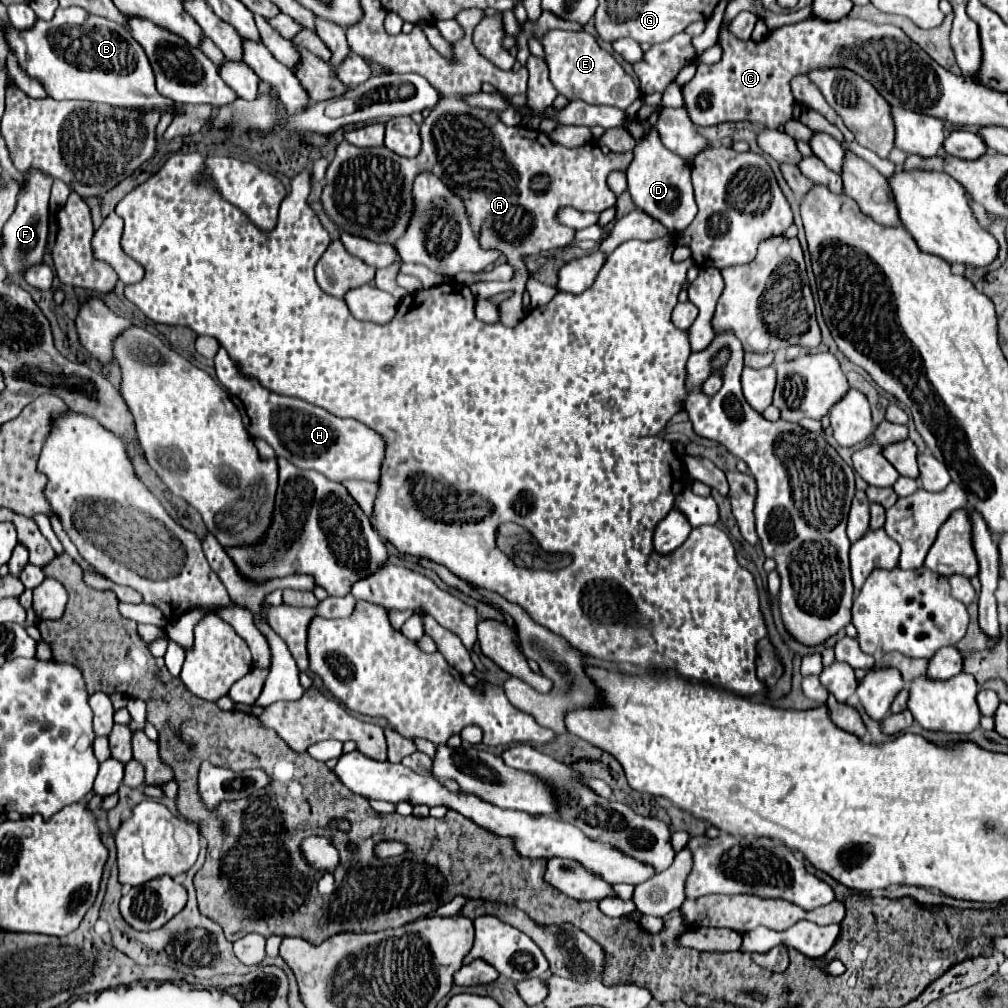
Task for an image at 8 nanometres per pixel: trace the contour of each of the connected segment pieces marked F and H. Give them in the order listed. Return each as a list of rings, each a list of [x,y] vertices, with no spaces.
[[[29,169],[25,173],[25,183],[21,187],[21,193],[17,197],[17,207],[9,221],[3,227],[3,265],[9,271],[11,279],[21,277],[21,269],[25,265],[37,265],[37,261],[43,261],[43,251],[47,245],[47,229],[49,229],[49,189],[51,189],[53,177],[45,175],[39,169]]]
[[[219,347],[215,355],[215,373],[221,385],[227,389],[231,401],[241,409],[243,425],[253,439],[265,439],[277,453],[285,457],[299,469],[315,469],[331,481],[345,479],[365,479],[377,481],[381,471],[381,455],[385,453],[385,443],[369,427],[353,419],[339,419],[317,405],[309,405],[303,399],[277,395],[257,381],[243,377],[229,361],[227,351]]]

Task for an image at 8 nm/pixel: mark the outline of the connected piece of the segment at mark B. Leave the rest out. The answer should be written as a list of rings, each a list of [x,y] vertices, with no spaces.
[[[59,7],[51,21],[37,19],[33,27],[23,31],[7,23],[3,35],[19,67],[29,77],[41,81],[53,99],[83,99],[137,109],[159,107],[163,113],[171,105],[171,101],[161,97],[155,89],[153,69],[145,51],[133,41],[129,31],[115,21],[91,15],[81,7]]]

